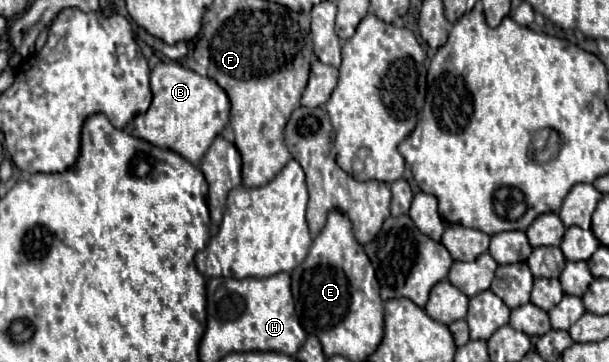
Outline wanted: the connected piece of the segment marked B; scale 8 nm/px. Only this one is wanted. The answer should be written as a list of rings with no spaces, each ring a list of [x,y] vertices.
[[[159,62],[151,70],[151,92],[149,110],[133,118],[123,130],[135,138],[143,138],[145,134],[147,142],[169,148],[189,162],[199,164],[211,142],[229,122],[229,98],[223,88],[215,80],[199,76],[177,62]]]

